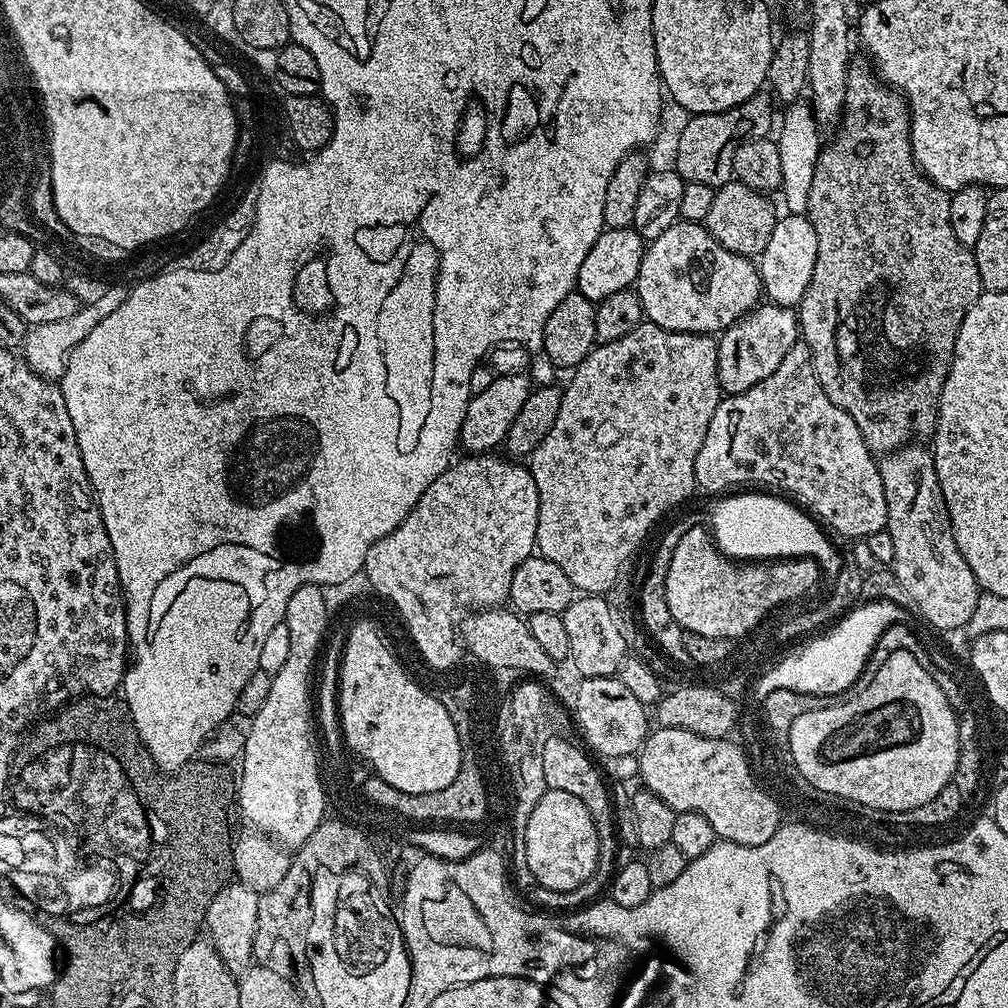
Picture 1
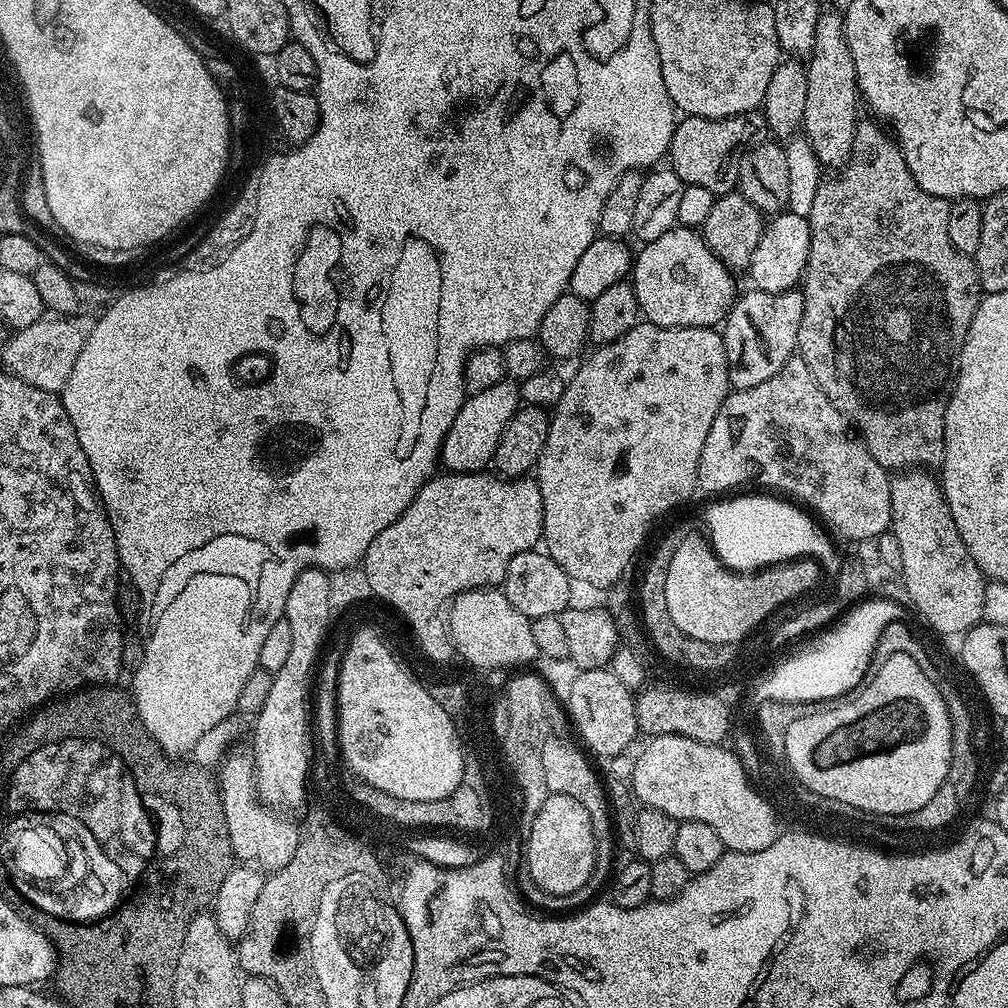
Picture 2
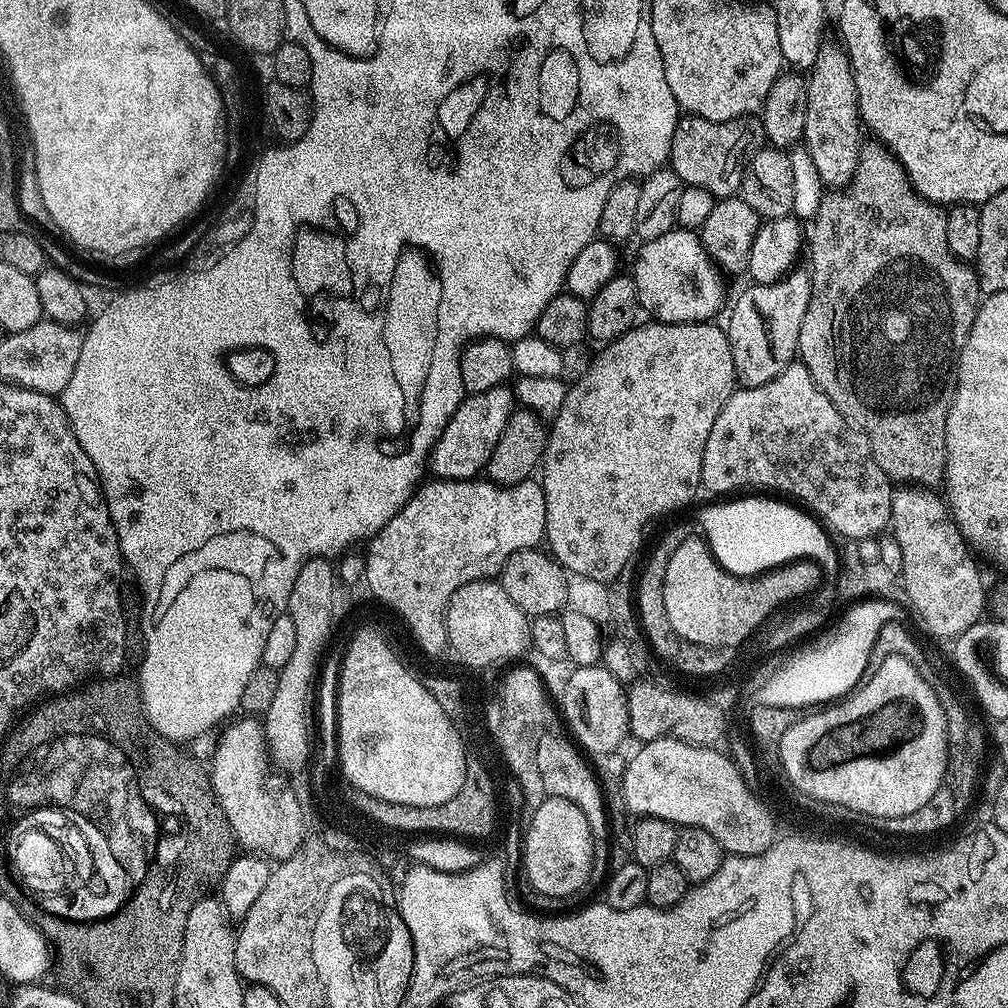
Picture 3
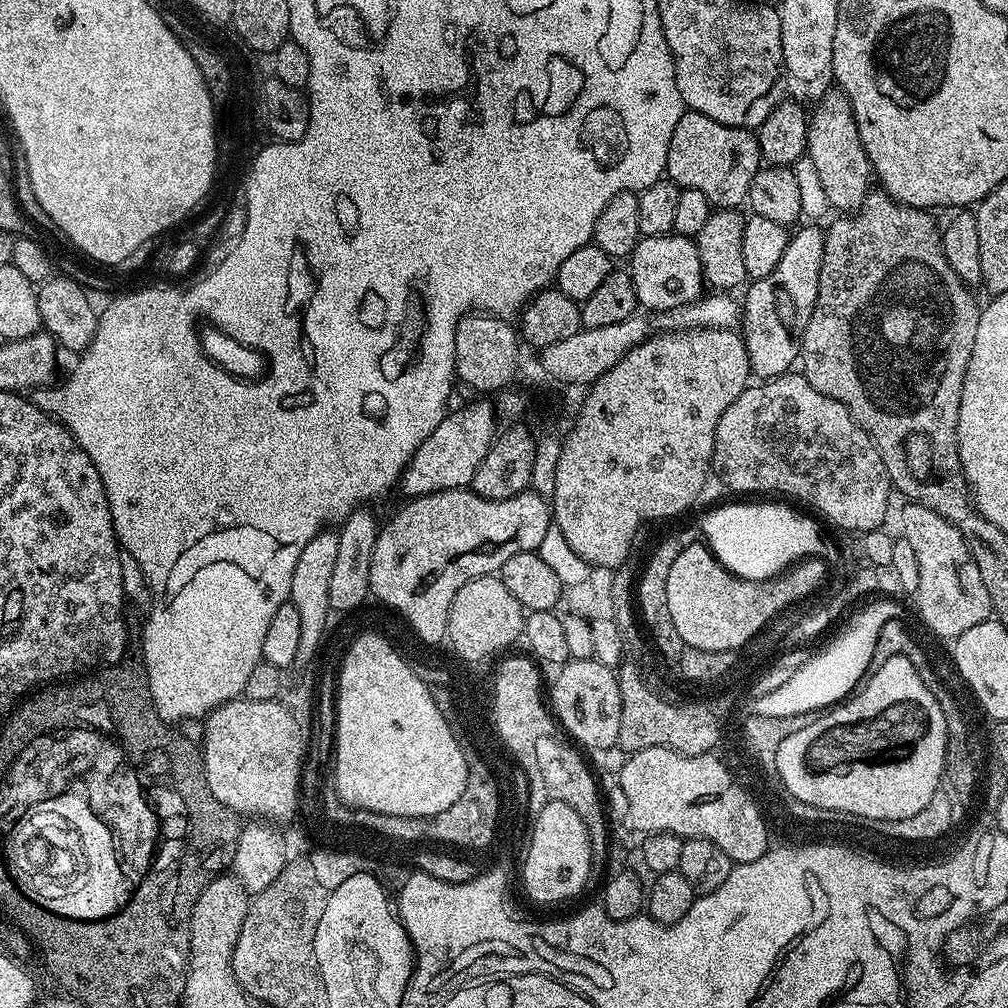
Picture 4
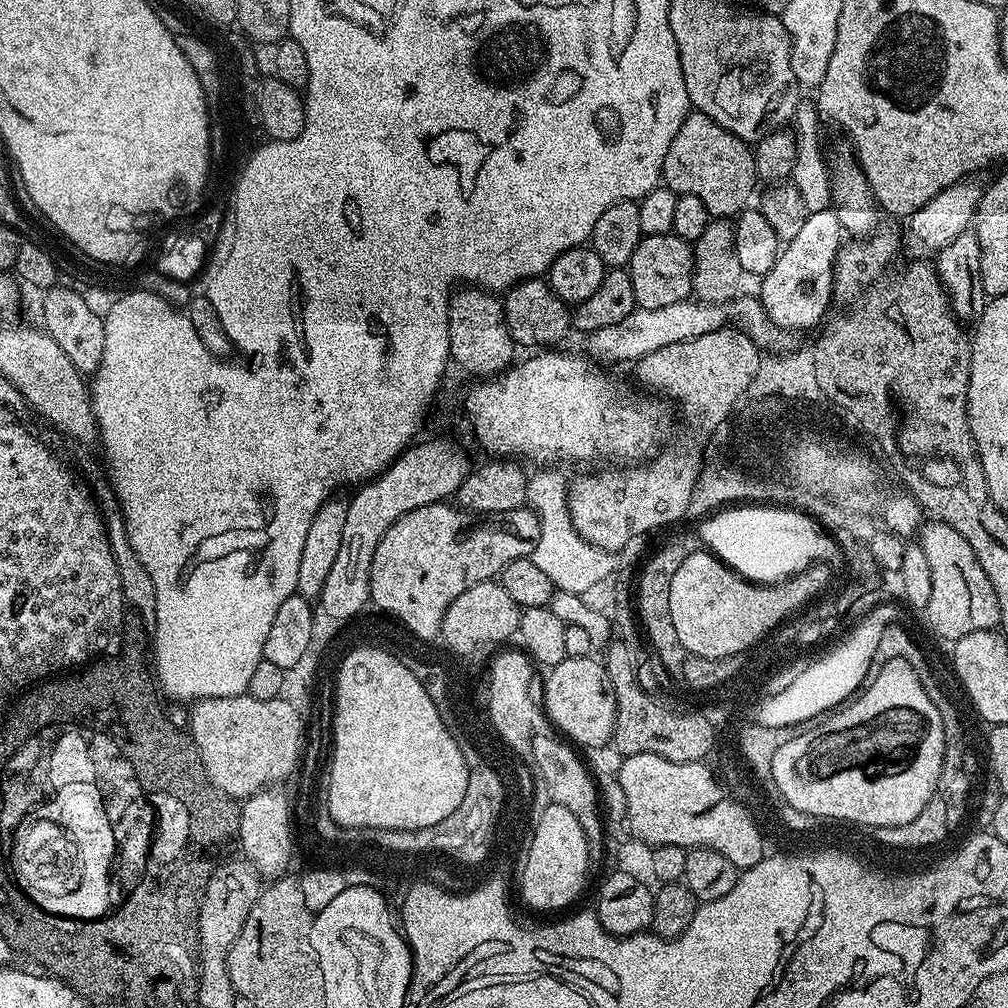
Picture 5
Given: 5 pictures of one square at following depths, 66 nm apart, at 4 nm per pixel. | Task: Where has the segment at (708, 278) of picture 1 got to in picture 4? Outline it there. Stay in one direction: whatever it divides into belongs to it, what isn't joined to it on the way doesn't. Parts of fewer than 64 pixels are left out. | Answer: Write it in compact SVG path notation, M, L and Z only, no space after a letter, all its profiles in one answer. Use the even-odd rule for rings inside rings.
M675 234L645 236L637 240L630 263L636 303L641 309L649 308L649 313L665 312L692 304L705 291L704 271L698 258L695 239Z

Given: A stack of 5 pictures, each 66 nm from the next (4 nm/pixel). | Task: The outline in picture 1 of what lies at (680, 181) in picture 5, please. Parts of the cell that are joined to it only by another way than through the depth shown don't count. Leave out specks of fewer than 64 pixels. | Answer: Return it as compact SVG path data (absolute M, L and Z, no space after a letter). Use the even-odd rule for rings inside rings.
M757 94L746 102L734 106L729 112L706 112L687 117L684 129L676 140L676 164L674 171L686 182L702 182L718 189L724 184L733 183L732 159L734 150L747 140L763 140L773 131L771 95Z

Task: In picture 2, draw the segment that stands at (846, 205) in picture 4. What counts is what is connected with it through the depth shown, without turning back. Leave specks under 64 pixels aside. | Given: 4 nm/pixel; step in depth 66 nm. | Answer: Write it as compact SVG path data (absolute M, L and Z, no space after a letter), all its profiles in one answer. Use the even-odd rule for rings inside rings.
M821 11L818 26L814 28L814 46L806 60L806 114L802 125L803 139L814 150L821 169L843 169L852 159L852 147L856 145L856 103L861 103L860 89L856 87L854 58L850 58L850 46L844 33L844 18L839 11Z

